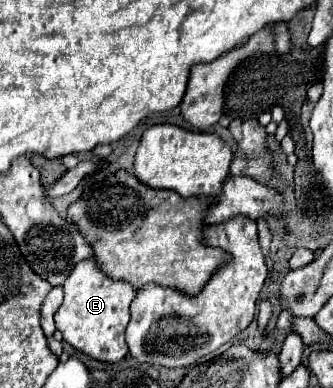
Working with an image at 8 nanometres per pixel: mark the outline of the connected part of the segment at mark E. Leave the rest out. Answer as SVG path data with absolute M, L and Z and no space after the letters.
M94 259L80 261L68 275L64 287L64 303L54 315L56 329L64 335L64 341L70 343L80 353L86 353L92 359L102 363L120 363L128 353L124 331L130 319L130 303L136 295L130 283L114 281L108 277Z

